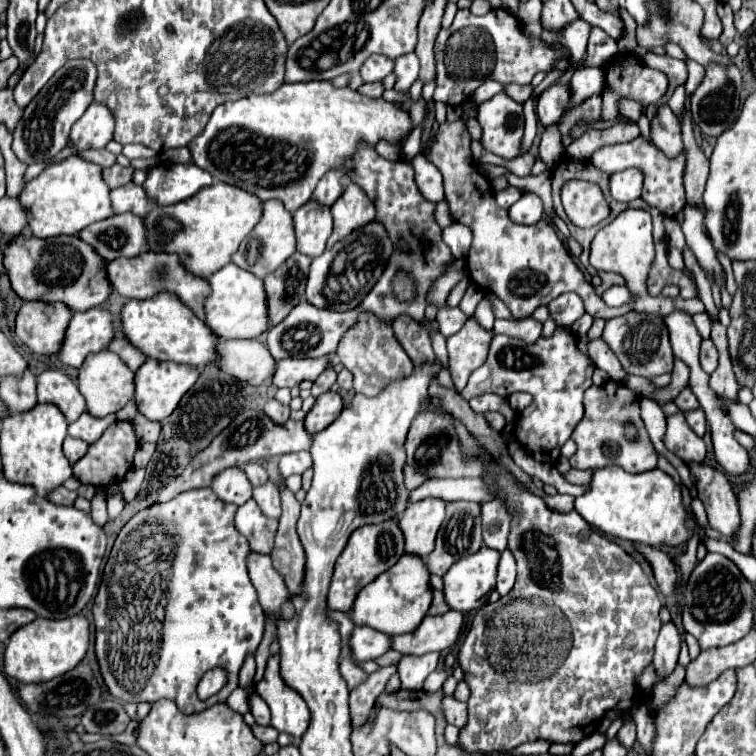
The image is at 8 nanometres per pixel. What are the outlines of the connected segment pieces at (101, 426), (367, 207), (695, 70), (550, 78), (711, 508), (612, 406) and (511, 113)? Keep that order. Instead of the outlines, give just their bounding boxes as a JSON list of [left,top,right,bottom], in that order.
[[68,412,114,444],[326,180,376,248],[686,60,704,98],[532,70,566,100],[686,462,740,542],[570,380,658,474],[478,92,524,158]]

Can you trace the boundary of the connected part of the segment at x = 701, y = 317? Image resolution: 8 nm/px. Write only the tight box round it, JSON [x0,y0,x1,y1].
[692,312,710,338]

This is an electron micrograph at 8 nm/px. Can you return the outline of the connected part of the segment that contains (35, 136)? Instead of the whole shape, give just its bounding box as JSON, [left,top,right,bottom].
[12,58,96,164]

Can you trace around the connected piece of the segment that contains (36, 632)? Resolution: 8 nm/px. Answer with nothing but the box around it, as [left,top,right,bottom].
[4,614,90,682]

